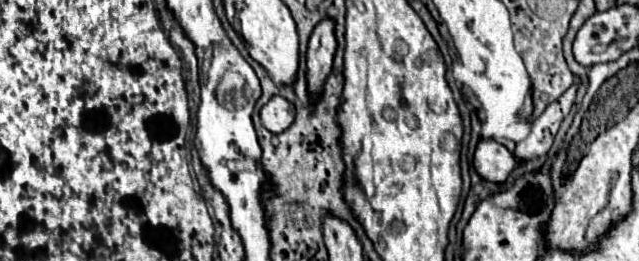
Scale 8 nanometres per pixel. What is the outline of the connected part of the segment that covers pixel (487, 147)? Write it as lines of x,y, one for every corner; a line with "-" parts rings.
482,140
474,152
474,170
482,180
494,182
494,184
504,184
508,174
514,170
516,162
512,152
508,152
506,146
490,140

